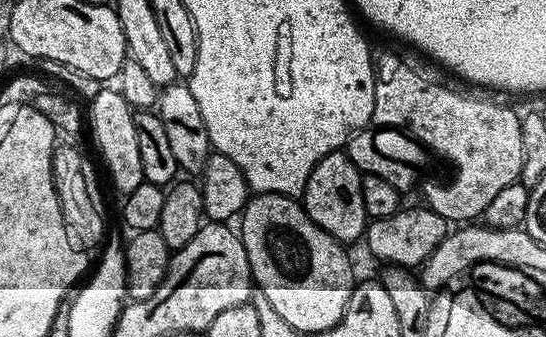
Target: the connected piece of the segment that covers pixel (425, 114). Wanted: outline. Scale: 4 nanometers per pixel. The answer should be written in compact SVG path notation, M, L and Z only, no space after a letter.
M383 52L380 56L378 53L373 63L375 101L372 121L381 127L406 130L424 148L444 156L455 171L451 180L444 184L424 186L426 207L441 214L448 222L471 222L482 217L497 193L519 180L523 165L520 113L495 100L450 88L439 77L438 67L406 60L399 52Z

